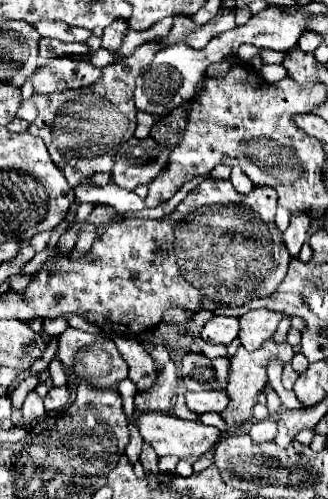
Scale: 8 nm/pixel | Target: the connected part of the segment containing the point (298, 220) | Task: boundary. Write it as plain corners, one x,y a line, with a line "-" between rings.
300,209
298,213
296,213
296,211
292,213
290,225
288,225
288,229
284,231
284,243
286,243
286,247
288,247
288,251
290,251
292,257
298,257
300,247
306,243
310,223
312,223
312,213
310,213
310,209

